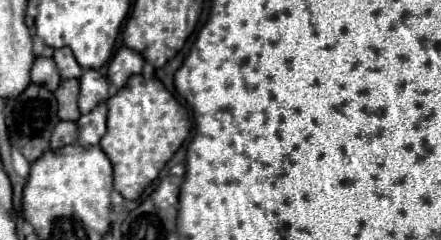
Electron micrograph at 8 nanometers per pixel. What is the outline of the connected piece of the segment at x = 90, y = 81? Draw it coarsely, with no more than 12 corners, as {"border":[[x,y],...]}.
{"border":[[88,69],[80,77],[80,113],[108,99],[108,79]]}

